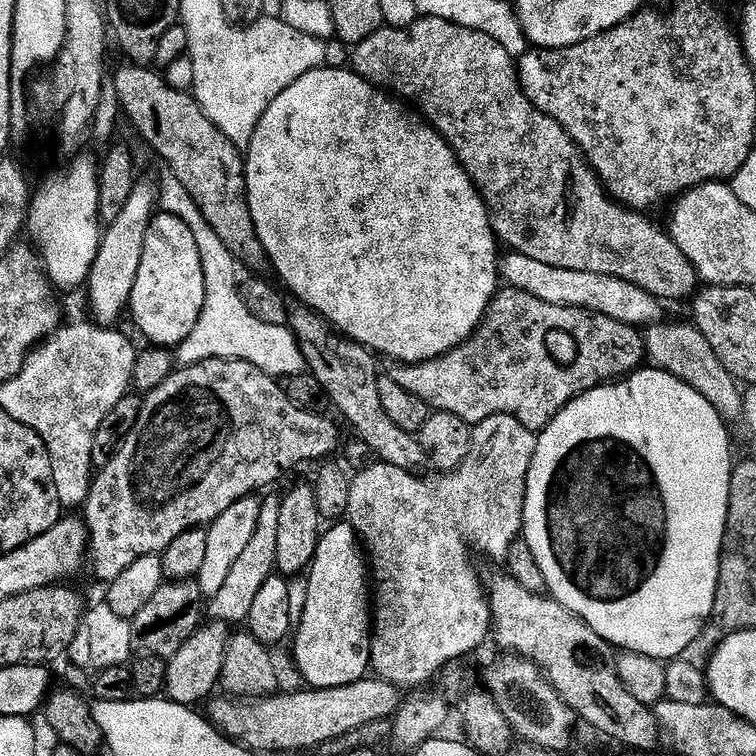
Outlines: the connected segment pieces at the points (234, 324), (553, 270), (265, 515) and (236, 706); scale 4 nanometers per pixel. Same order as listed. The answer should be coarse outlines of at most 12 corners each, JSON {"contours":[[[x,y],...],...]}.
{"contours":[[[159,181],[159,211],[190,226],[204,305],[177,365],[241,360],[273,378],[306,363],[288,324],[250,314],[238,261],[186,186]],[[509,251],[500,275],[542,302],[624,325],[661,321],[663,305],[622,278],[562,270]],[[264,500],[250,546],[206,604],[213,621],[247,621],[276,572],[280,500]],[[379,678],[207,701],[253,754],[304,752],[402,707]]]}

